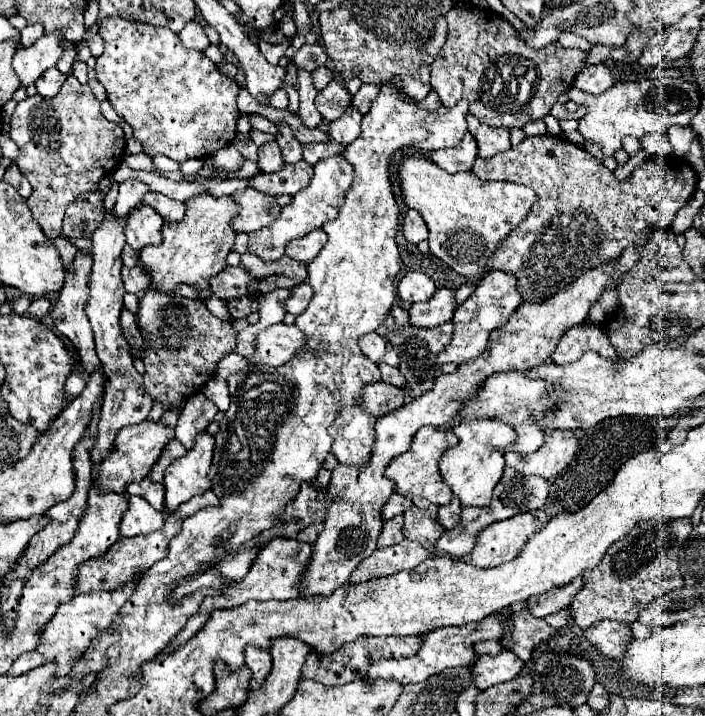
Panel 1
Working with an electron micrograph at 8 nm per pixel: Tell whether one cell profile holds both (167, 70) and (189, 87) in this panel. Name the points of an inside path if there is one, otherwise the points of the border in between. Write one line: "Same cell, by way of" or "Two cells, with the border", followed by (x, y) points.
Same cell, by way of (192, 79)

